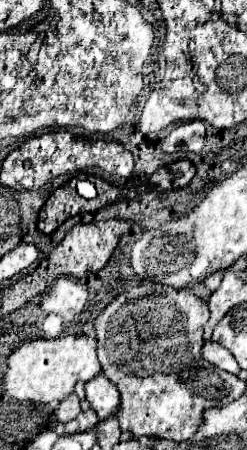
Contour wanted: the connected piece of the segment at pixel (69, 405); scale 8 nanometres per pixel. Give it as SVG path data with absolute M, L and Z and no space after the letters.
M70 394L66 400L60 402L60 406L58 406L58 410L56 410L56 416L58 416L58 422L66 424L66 422L74 420L80 412L82 412L82 410L80 410L80 400L78 400L78 396L76 396L76 394Z

